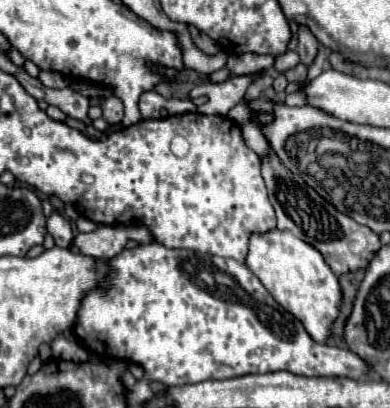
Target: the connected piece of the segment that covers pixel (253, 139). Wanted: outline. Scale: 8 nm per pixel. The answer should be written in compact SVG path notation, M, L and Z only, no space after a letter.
M246 122L244 124L244 140L246 140L246 144L260 156L260 158L266 158L266 150L268 150L268 142L264 140L264 136L260 134L260 130L254 126L254 124L250 124L250 122Z

